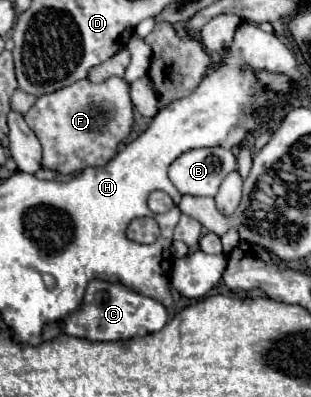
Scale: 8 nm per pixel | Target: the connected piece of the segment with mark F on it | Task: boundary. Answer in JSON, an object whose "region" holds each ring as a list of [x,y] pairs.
{"region":[[[115,75],[103,83],[81,79],[55,93],[41,95],[25,113],[25,121],[43,145],[43,167],[61,175],[71,175],[85,167],[101,167],[131,133],[133,105],[129,99],[129,83]]]}

